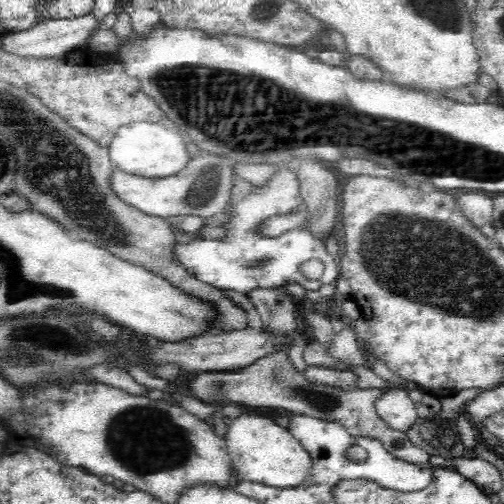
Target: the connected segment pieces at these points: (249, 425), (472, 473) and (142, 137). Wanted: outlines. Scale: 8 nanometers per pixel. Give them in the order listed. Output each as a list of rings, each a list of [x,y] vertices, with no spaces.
[[[241,414],[233,419],[224,436],[226,451],[231,467],[238,472],[240,481],[260,483],[274,488],[294,488],[298,486],[313,470],[312,458],[302,443],[294,438],[287,427],[269,418],[256,416],[256,414]]]
[[[434,456],[430,460],[430,468],[456,471],[474,483],[485,495],[496,494],[502,490],[502,472],[496,466],[482,459],[456,458],[448,459]]]
[[[138,121],[116,130],[107,147],[108,158],[119,172],[149,179],[166,178],[177,174],[186,164],[189,151],[185,143],[180,134],[168,130],[162,124]]]

